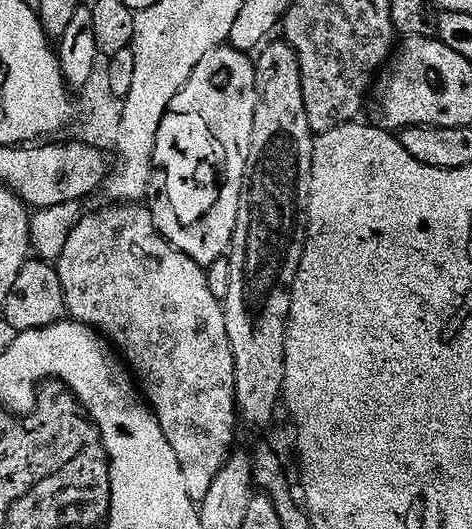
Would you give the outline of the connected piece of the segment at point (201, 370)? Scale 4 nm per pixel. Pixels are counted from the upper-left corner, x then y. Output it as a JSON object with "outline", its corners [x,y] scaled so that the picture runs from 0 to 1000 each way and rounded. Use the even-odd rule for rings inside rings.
{"outline":[[[258,386],[229,389],[222,401],[203,401],[197,408],[180,406],[153,429],[153,439],[140,450],[140,465],[131,473],[127,490],[117,501],[121,518],[129,526],[131,548],[138,560],[142,595],[163,605],[167,612],[189,612],[214,635],[227,639],[258,667],[282,713],[292,720],[292,732],[322,779],[343,805],[343,820],[352,820],[352,836],[369,849],[377,864],[377,881],[386,881],[386,904],[394,911],[394,934],[411,947],[428,947],[445,928],[453,904],[475,885],[477,873],[496,853],[492,837],[500,832],[500,802],[504,803],[504,773],[500,767],[500,701],[496,699],[496,662],[487,654],[487,631],[479,631],[479,594],[464,558],[449,554],[441,539],[434,501],[411,495],[392,476],[379,476],[341,439],[331,437],[331,418],[324,403],[311,401],[297,386]]]}

